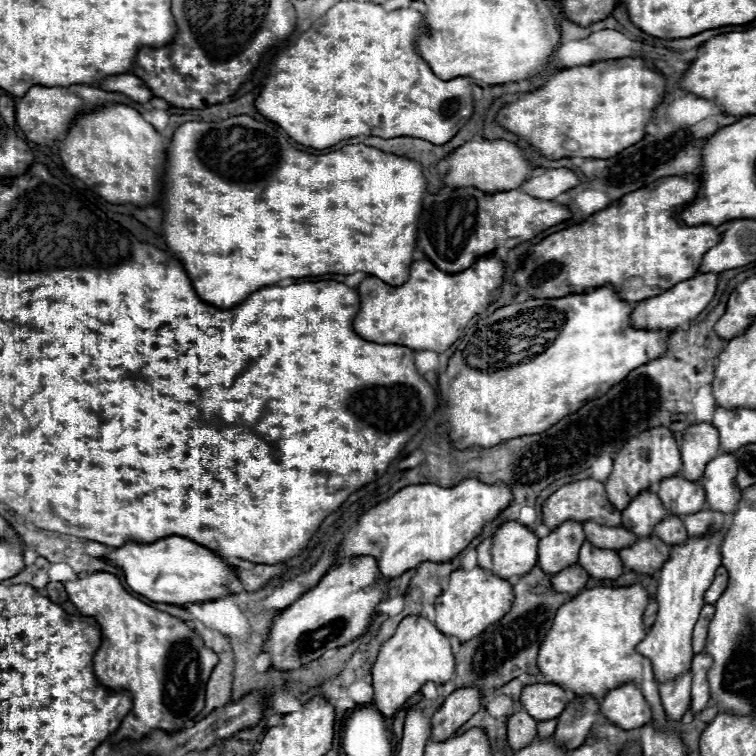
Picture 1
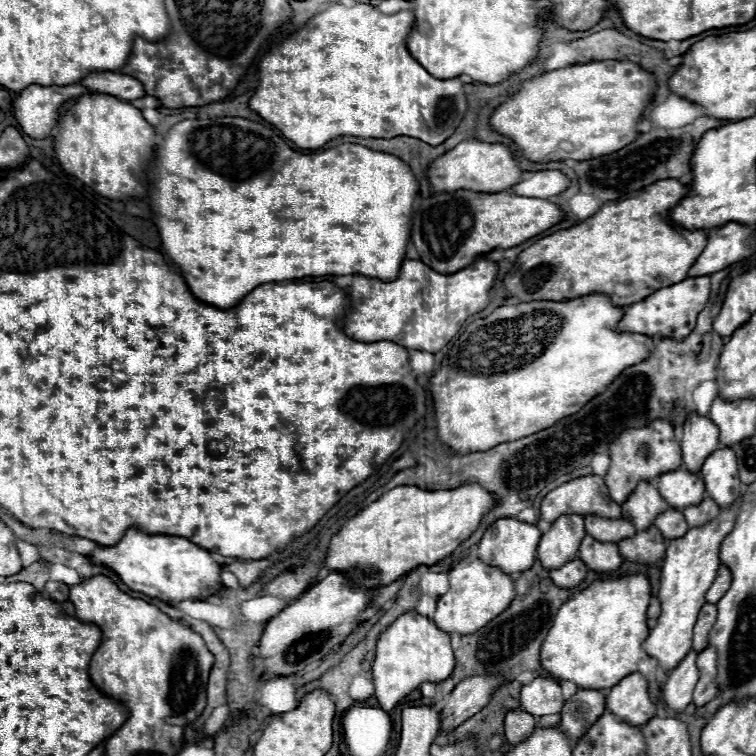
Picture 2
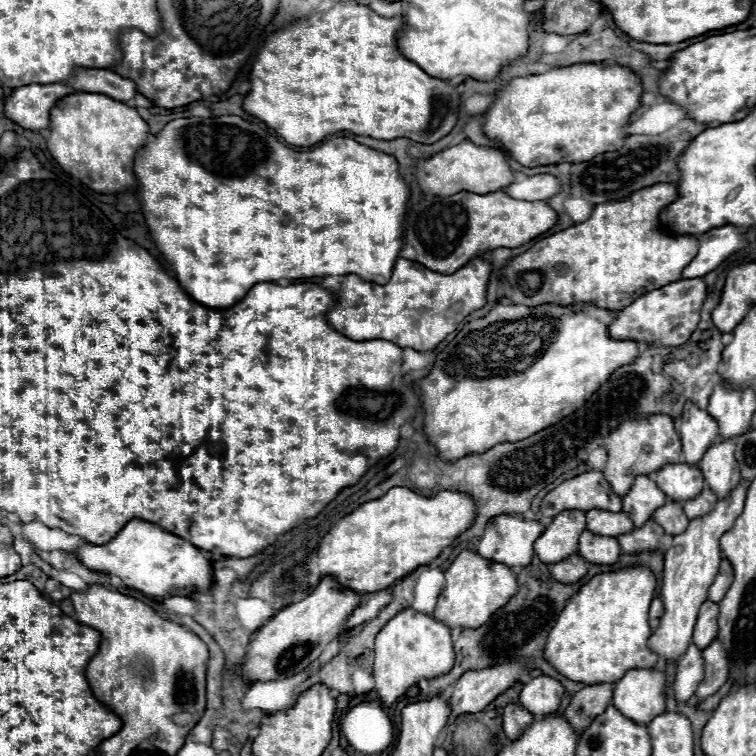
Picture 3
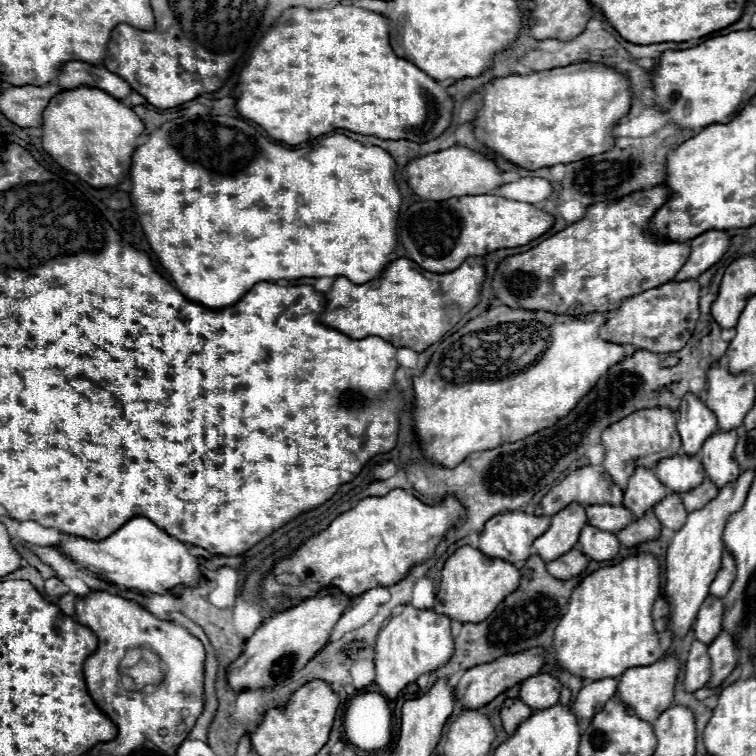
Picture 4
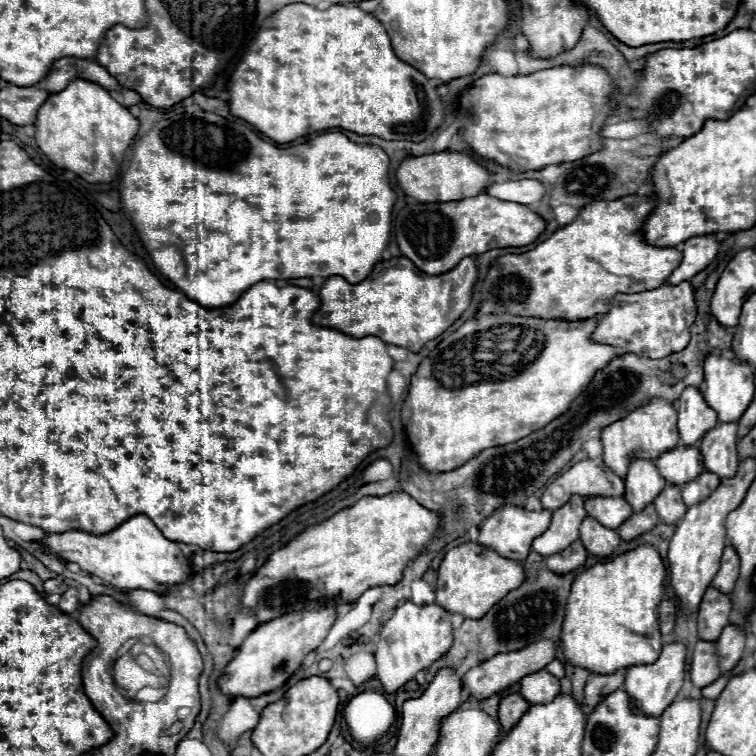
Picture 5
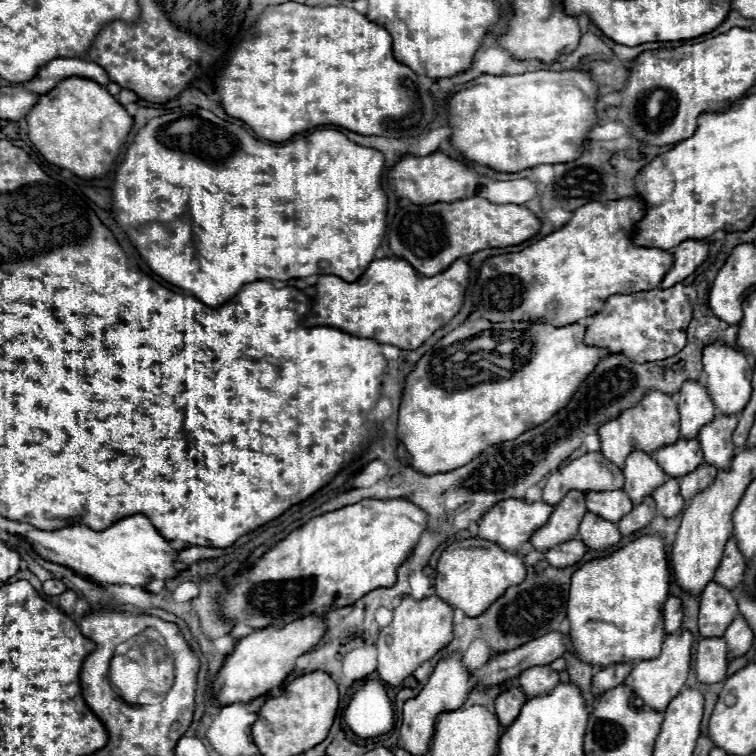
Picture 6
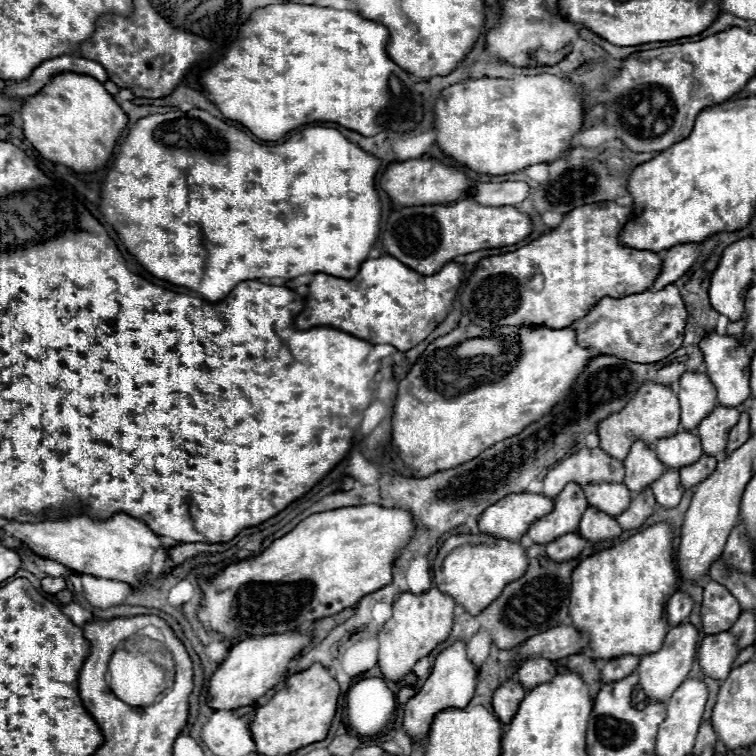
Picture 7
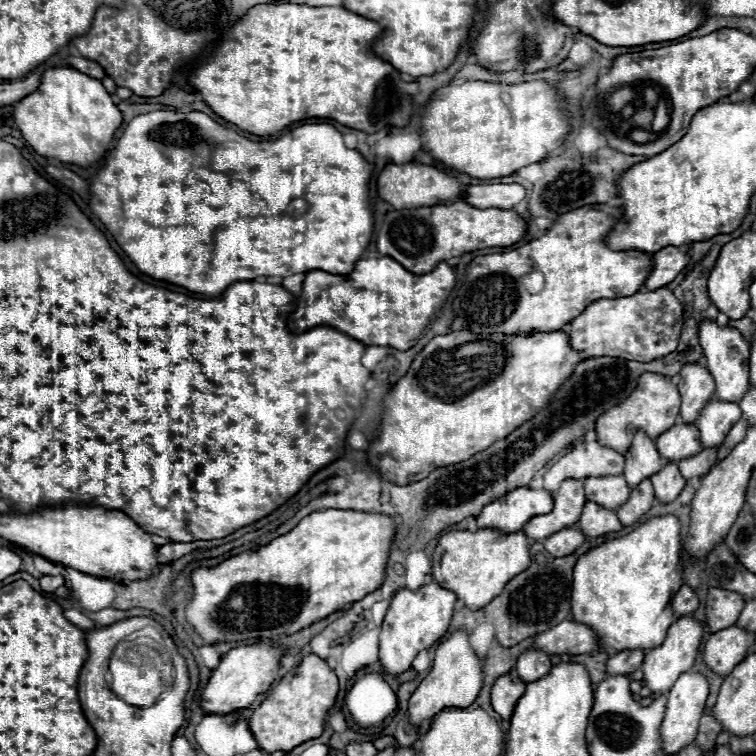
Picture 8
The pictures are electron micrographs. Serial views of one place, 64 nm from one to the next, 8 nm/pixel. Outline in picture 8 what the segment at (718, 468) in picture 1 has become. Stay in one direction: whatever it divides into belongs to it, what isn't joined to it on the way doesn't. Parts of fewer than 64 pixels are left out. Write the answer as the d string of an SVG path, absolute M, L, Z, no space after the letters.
M712 398L706 408L696 418L696 426L700 430L700 440L704 448L718 448L728 434L728 428L740 420L742 412L736 402L722 402Z

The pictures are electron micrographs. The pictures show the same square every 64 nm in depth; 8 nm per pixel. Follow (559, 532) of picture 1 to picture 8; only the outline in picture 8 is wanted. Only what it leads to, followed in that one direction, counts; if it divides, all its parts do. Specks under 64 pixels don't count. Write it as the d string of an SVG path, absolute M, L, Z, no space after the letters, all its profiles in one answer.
M564 480L560 490L554 494L554 510L534 516L524 526L526 536L532 540L546 540L552 534L574 526L580 518L584 504L584 484L580 480Z

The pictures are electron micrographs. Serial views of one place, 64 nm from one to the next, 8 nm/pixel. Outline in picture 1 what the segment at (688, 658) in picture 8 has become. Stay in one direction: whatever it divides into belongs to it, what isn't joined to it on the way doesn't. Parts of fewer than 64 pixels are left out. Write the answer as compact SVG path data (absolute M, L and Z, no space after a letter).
M624 684L600 700L600 714L618 728L634 730L650 722L652 712L642 692L634 684Z

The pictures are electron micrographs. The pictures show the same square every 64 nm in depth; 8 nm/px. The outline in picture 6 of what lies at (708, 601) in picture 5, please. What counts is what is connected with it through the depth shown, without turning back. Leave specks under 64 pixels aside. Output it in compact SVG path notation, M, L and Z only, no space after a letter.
M710 582L700 596L698 630L702 638L718 638L738 614L736 598L730 590Z

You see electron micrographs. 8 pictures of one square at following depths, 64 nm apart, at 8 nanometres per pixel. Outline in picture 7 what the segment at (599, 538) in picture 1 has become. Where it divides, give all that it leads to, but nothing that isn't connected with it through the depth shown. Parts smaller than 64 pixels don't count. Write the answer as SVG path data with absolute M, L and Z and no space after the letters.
M590 484L584 488L588 506L598 508L600 512L616 518L632 502L630 492L624 484Z

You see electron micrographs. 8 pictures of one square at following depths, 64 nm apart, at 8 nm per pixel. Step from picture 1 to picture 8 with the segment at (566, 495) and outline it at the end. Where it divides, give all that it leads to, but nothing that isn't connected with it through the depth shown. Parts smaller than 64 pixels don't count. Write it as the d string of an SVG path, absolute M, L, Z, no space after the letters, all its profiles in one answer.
M584 442L562 456L544 476L544 488L556 492L568 478L586 480L588 476L620 476L624 470L624 456L604 448L600 442Z

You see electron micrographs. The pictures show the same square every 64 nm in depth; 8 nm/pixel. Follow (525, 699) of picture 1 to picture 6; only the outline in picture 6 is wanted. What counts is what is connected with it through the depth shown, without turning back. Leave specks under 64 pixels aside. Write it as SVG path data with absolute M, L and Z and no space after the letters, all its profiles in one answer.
M536 666L520 674L520 688L528 698L550 694L558 686L558 672L550 666Z

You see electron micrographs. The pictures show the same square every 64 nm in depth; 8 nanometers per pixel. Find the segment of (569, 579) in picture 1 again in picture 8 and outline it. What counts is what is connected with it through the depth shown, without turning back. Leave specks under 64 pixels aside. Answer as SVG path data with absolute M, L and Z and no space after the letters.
M572 526L572 528L564 528L564 530L556 532L554 536L546 538L544 546L552 556L560 558L560 556L568 556L568 554L576 552L584 544L584 540L586 540L586 536L576 526Z

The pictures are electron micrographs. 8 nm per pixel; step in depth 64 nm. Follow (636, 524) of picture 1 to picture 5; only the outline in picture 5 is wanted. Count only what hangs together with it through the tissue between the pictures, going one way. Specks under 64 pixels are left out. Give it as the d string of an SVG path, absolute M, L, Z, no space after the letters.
M634 460L626 476L626 502L634 512L642 512L666 488L666 480L656 472L654 462Z

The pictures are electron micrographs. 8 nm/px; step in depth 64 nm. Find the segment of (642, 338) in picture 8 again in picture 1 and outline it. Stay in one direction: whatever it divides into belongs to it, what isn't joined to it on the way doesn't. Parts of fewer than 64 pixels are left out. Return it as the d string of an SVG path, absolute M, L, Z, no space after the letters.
M714 272L708 274L698 274L696 278L690 278L686 282L676 284L664 294L658 294L654 298L648 298L644 302L638 302L634 312L632 312L632 326L634 328L662 328L662 330L682 330L684 324L692 324L692 320L712 302L718 286L718 276Z

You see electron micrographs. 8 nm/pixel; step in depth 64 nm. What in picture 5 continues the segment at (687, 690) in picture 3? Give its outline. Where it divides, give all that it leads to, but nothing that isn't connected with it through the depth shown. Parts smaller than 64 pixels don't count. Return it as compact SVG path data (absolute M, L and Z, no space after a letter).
M698 640L692 650L692 662L690 662L690 680L694 686L704 688L712 684L720 676L718 672L718 658L714 650L714 642Z

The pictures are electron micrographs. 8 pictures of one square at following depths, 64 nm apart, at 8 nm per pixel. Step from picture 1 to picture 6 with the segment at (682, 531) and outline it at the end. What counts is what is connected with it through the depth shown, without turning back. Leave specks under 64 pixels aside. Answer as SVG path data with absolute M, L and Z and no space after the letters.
M670 476L666 478L666 482L660 488L654 490L652 498L658 506L658 512L666 518L674 518L674 516L682 514L682 510L684 510L684 498L680 496L680 482L672 480Z

